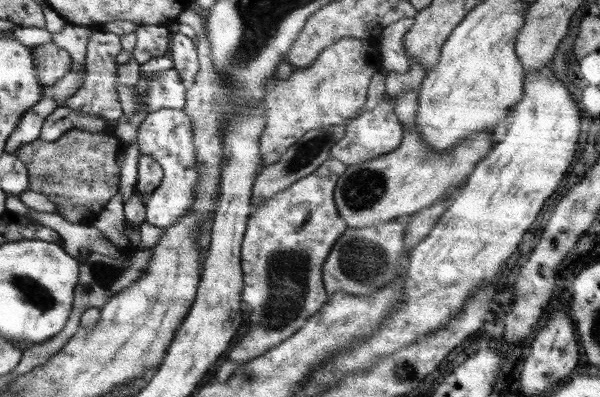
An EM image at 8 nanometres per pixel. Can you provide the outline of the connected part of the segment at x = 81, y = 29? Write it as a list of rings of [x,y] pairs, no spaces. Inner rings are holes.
[[[67,23],[60,32],[51,34],[52,42],[67,50],[72,56],[71,72],[85,71],[85,56],[87,53],[88,37],[96,30],[93,26],[72,25]]]

